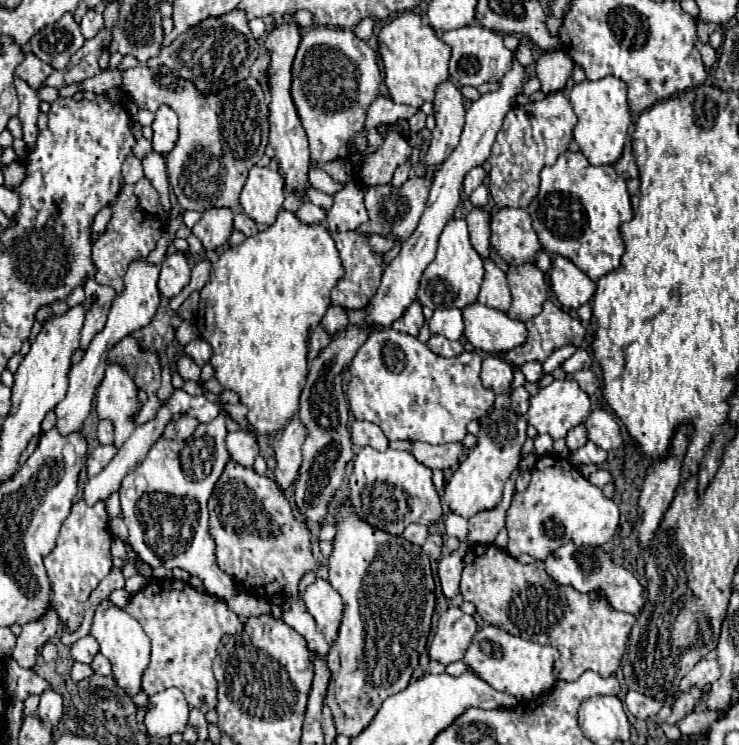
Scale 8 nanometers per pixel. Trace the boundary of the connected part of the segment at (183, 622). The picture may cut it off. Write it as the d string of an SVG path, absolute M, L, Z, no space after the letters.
M152 578L144 590L130 596L126 610L140 622L152 642L152 656L148 670L144 670L142 690L152 696L164 688L176 686L192 708L198 708L204 714L214 708L218 702L216 678L212 674L216 648L224 634L242 630L240 618L224 604L224 600L208 592L196 592L188 582L176 578Z

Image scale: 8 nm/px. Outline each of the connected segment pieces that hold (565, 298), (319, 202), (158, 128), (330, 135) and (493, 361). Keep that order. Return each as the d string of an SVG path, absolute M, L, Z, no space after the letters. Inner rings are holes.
M552 256L550 288L564 308L578 310L582 304L590 302L590 298L594 296L596 282L590 280L568 258Z
M308 186L308 190L304 190L304 196L306 196L312 204L316 204L316 206L324 208L326 212L332 208L332 202L334 202L334 198L332 198L332 196L328 196L328 194L324 194L324 192L316 190L314 186Z
M160 106L152 130L154 130L152 148L158 154L168 154L178 140L178 116L168 106Z
M314 26L302 36L300 48L292 64L292 98L298 108L302 126L308 134L312 162L328 162L348 154L348 142L354 136L354 132L364 126L366 110L378 96L380 80L382 76L380 76L376 52L368 46L368 42L360 40L352 30Z
M496 354L484 356L482 370L480 370L480 380L494 394L508 392L510 390L510 382L512 382L512 368L506 362L502 362Z

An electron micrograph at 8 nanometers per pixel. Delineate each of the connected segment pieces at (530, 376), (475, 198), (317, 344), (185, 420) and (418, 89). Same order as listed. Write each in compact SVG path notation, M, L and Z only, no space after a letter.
M528 362L522 366L522 374L526 376L526 382L540 382L544 376L542 364L540 362Z
M478 186L472 194L470 194L470 202L474 204L474 206L486 206L488 204L488 190L486 190L486 186Z
M318 326L312 334L310 334L310 344L308 344L308 360L316 358L316 354L320 354L320 350L324 350L324 346L328 346L330 336L326 334L326 330L322 326Z
M186 414L180 416L180 418L176 420L176 438L178 438L178 440L190 438L198 424L200 424L200 422L198 422L196 418L192 418L192 416L186 416Z
M402 12L392 22L388 22L378 34L378 46L386 72L384 82L388 86L390 98L398 104L410 104L418 108L424 102L432 102L436 86L448 80L448 44L442 42L436 30L430 24L424 24L414 12Z

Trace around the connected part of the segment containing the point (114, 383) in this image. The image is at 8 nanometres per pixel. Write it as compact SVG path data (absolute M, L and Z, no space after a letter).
M108 362L104 380L96 390L96 412L100 418L108 418L114 422L114 446L120 448L134 430L132 416L138 412L138 398L136 398L136 384L132 382L130 374Z

